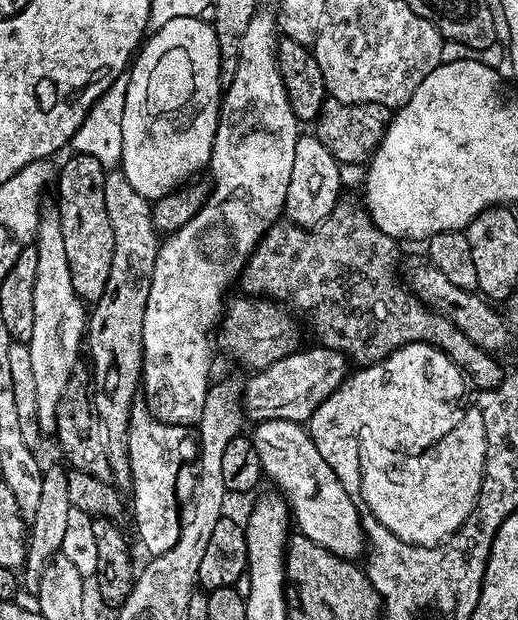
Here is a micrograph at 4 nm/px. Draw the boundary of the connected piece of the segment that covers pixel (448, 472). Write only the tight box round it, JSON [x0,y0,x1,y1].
[361,408,486,545]

